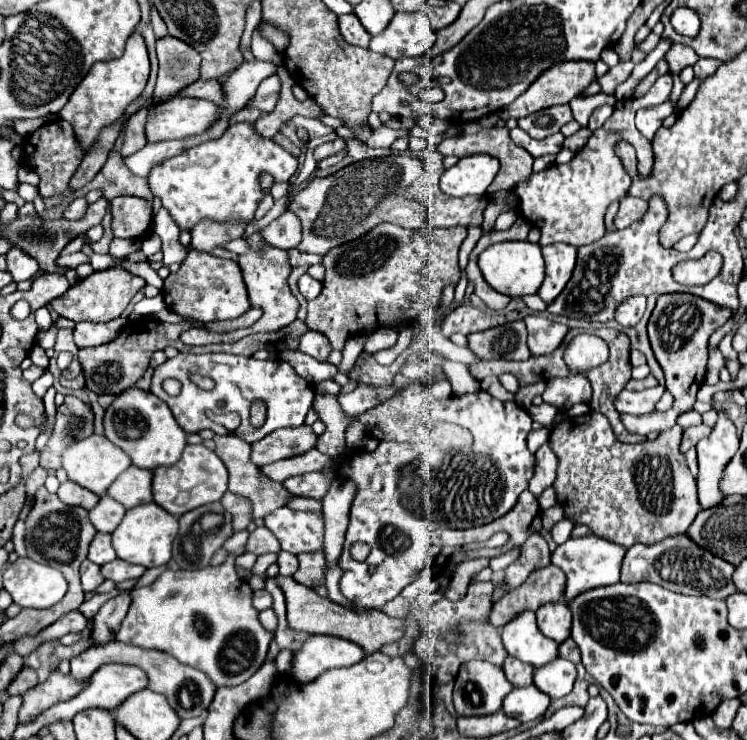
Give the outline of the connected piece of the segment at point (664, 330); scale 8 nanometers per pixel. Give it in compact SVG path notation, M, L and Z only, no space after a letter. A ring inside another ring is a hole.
M667 294L657 300L657 316L651 316L649 320L649 340L653 346L653 352L657 356L657 362L661 364L667 380L667 390L673 394L675 404L667 412L653 412L647 416L631 416L621 414L621 422L631 434L643 434L649 432L663 432L675 426L675 420L679 414L693 410L695 394L699 386L705 382L705 366L707 366L707 340L709 336L723 326L731 318L731 310L721 308L713 302L701 300L699 296L691 294Z

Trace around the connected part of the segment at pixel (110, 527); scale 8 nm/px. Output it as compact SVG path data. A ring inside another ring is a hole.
M103 496L99 504L93 510L89 510L91 524L105 534L111 534L121 524L123 516L125 516L125 508L111 496Z

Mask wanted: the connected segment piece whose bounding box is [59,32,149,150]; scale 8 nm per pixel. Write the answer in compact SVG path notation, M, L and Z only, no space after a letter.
M137 32L127 40L127 48L121 58L93 64L83 82L73 90L65 108L59 112L59 116L73 126L75 138L83 150L89 150L97 142L97 136L105 126L117 122L123 116L125 108L143 92L147 78L149 78L147 46L143 36Z

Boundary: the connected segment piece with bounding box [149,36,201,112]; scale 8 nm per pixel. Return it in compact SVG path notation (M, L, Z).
M173 36L157 38L157 58L159 58L159 78L155 92L151 96L153 104L149 106L149 112L155 112L159 104L175 98L177 94L183 92L183 88L199 80L201 56L189 44Z

